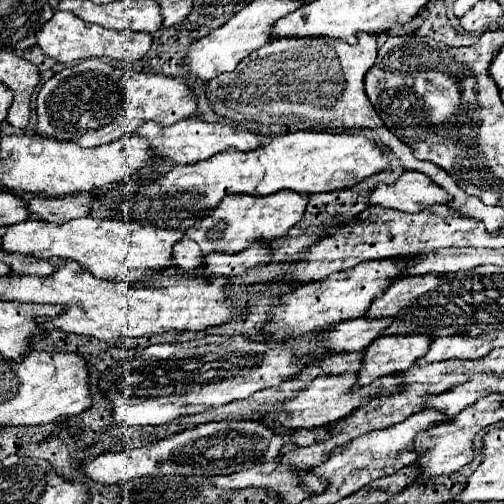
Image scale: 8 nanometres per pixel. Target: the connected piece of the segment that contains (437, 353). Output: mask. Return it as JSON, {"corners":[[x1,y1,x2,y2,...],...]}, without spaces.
{"corners":[[451,335,451,337,437,337,433,339,427,355,419,359,419,365,427,365,433,361,453,359,453,357,485,357,493,349,491,341,487,337,465,337,465,335]]}

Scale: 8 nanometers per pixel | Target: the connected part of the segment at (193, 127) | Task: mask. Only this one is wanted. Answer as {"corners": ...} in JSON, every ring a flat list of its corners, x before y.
{"corners":[[193,117,177,121,167,127,161,127,157,123,143,123,135,131,135,135,145,139,149,143,149,147,157,153,159,159,167,159,171,163,205,161,205,159,211,159,213,155,217,155,219,151,225,151,227,147,235,147,239,151,253,151,255,147,261,147,269,141,269,137,255,135,255,133,247,131,245,127,233,127,233,125,223,125,223,123,205,123,205,121,197,121]]}

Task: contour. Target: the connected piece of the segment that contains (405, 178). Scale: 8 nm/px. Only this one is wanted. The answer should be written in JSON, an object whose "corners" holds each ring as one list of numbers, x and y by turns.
{"corners":[[403,171,395,183,379,183,369,191,369,205,417,213,433,203,447,203,449,195,419,171]]}

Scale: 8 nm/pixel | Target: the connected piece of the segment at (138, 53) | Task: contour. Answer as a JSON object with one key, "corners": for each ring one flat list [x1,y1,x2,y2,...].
{"corners":[[55,11,53,19,49,19,37,33,37,45,41,51,49,57,53,57,59,63,73,63,81,59,91,57,113,57,121,61,137,61,141,59,149,47,151,47,151,33,145,31,115,31,115,29,103,29,99,25,87,23,73,13,67,11]]}

